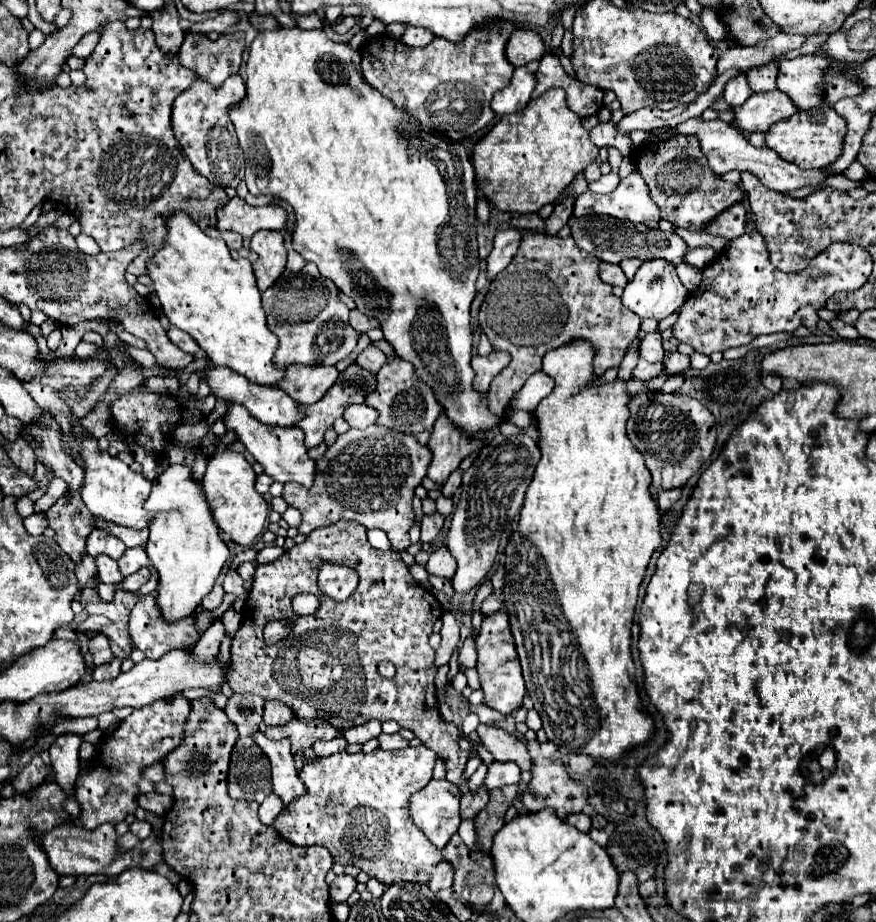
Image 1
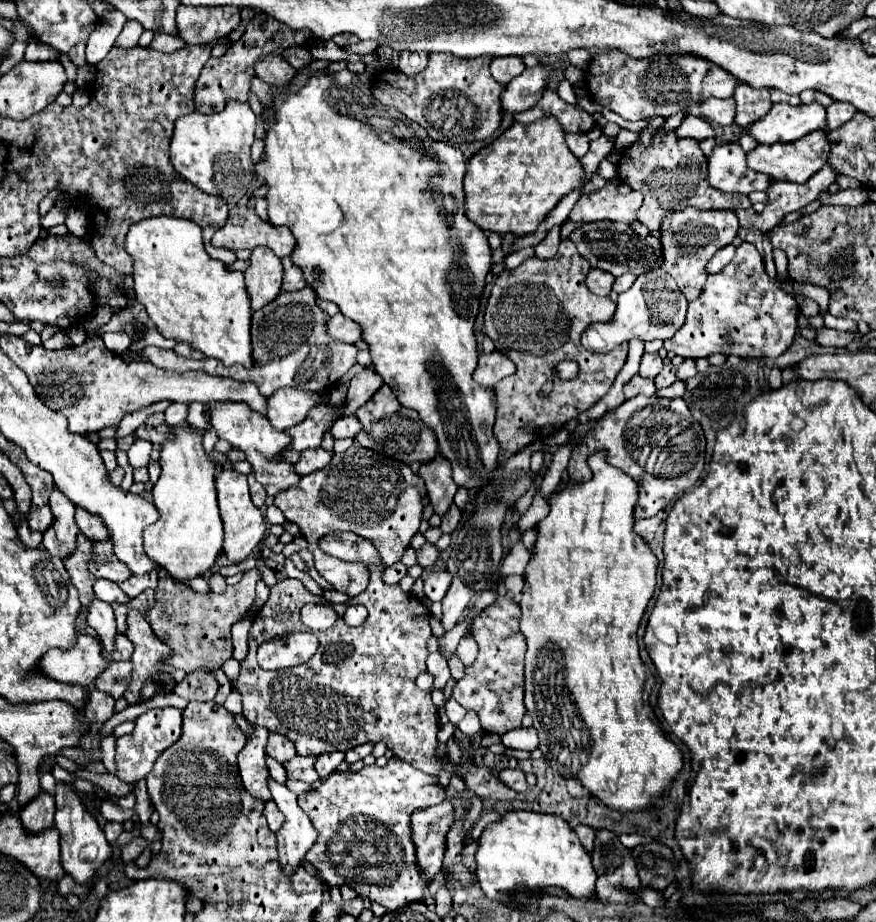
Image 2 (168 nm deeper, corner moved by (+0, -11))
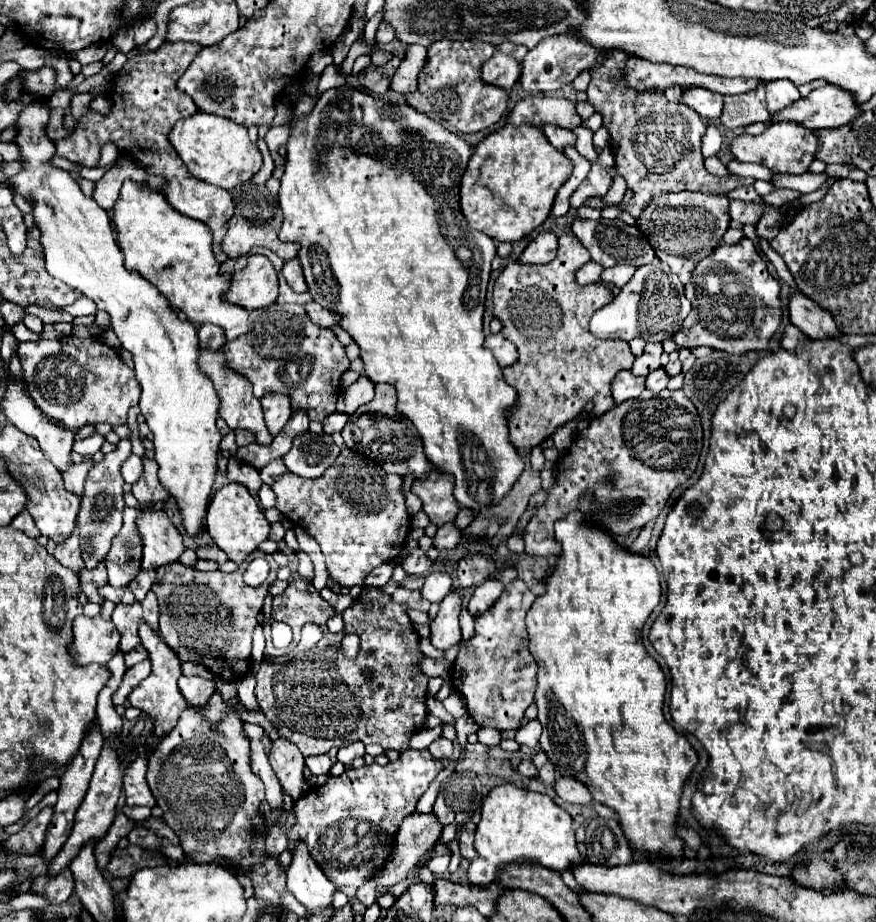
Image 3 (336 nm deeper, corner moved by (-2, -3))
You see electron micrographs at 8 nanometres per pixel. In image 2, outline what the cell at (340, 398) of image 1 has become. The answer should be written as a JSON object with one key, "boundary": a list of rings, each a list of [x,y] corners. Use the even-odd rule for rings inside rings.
{"boundary":[[[325,403],[313,407],[307,413],[307,419],[303,423],[287,429],[287,435],[291,437],[291,445],[279,455],[279,459],[295,465],[299,461],[299,453],[303,449],[311,449],[311,447],[321,445],[323,433],[331,429],[333,421],[339,419],[341,413],[343,413],[343,407],[335,409],[335,407],[329,407]]]}

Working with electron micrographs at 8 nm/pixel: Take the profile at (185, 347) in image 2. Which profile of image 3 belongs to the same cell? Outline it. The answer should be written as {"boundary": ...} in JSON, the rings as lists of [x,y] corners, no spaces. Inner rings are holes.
{"boundary":[[[201,325],[199,327],[199,349],[219,349],[225,343],[219,327]]]}

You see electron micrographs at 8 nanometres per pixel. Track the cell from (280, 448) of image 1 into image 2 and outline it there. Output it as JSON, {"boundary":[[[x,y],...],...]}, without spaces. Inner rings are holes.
{"boundary":[[[207,403],[207,407],[211,415],[211,425],[217,431],[219,439],[229,441],[233,447],[241,449],[247,455],[247,461],[255,469],[255,477],[265,487],[267,495],[273,497],[279,491],[299,483],[299,475],[295,473],[291,463],[273,459],[291,443],[291,437],[285,431],[273,429],[265,415],[255,415],[255,411],[251,411],[251,407],[243,407],[243,403]]]}

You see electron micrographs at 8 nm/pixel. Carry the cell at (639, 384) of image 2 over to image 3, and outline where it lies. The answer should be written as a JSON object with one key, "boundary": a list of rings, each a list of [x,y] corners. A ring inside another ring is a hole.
{"boundary":[[[619,371],[613,379],[613,399],[615,403],[623,403],[627,399],[635,399],[645,389],[645,377],[637,377],[631,371]]]}

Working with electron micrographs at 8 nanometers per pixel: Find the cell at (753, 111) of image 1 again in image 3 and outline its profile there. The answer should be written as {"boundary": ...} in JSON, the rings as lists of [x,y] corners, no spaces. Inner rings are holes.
{"boundary":[[[825,85],[811,91],[809,97],[801,97],[783,111],[777,111],[769,123],[795,121],[817,131],[825,127],[841,127],[841,123],[849,123],[849,119],[855,119],[859,113],[853,95],[845,95],[839,87]]]}

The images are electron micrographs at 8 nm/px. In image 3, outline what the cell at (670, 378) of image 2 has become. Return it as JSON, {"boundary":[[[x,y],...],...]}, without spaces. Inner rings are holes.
{"boundary":[[[659,367],[657,371],[647,375],[647,389],[653,391],[653,393],[663,391],[667,387],[667,383],[669,383],[669,375],[667,375],[667,371],[663,367]]]}

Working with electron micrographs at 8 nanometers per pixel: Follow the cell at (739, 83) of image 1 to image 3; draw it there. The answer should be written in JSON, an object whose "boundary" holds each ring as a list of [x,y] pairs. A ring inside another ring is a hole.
{"boundary":[[[691,87],[683,91],[681,103],[687,103],[703,119],[709,119],[709,121],[717,121],[723,113],[723,97],[713,91],[705,91],[701,87]]]}

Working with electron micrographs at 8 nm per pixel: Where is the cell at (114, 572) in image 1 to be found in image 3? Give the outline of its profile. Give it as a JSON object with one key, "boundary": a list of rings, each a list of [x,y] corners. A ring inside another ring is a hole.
{"boundary":[[[109,583],[99,589],[99,595],[113,603],[133,603],[135,601],[135,595],[129,591],[129,587],[111,587]]]}

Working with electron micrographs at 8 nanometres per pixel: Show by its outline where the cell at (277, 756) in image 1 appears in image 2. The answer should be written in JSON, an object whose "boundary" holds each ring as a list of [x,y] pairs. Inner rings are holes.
{"boundary":[[[269,779],[269,789],[279,811],[285,815],[285,823],[277,831],[277,845],[281,867],[287,871],[287,875],[291,875],[291,871],[297,871],[303,865],[305,853],[315,843],[317,831],[303,809],[297,805],[295,793],[291,793],[285,785],[275,783],[273,779]]]}

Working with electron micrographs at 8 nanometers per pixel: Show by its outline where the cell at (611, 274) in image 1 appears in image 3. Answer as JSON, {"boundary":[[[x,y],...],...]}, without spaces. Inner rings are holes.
{"boundary":[[[595,261],[585,263],[585,267],[581,267],[581,269],[577,271],[577,283],[581,283],[581,285],[599,283],[599,281],[601,281],[601,273],[603,273],[603,267],[597,265]]]}

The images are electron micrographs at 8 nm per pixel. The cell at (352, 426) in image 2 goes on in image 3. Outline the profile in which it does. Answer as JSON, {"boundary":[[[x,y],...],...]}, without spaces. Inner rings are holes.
{"boundary":[[[335,411],[333,415],[329,415],[329,417],[323,421],[323,429],[325,429],[325,433],[331,435],[331,433],[335,433],[335,431],[341,431],[347,421],[349,421],[349,415]]]}

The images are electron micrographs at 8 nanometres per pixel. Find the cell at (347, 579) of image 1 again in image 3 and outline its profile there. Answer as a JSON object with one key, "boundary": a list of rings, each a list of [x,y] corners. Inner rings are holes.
{"boundary":[[[349,447],[341,449],[337,461],[321,477],[301,479],[285,473],[273,485],[273,491],[277,495],[275,507],[319,543],[329,575],[343,587],[363,585],[375,567],[399,557],[411,531],[403,477],[379,475],[379,467],[373,471],[373,461]]]}

